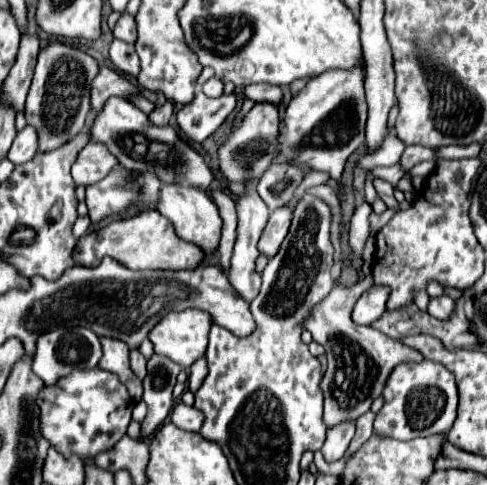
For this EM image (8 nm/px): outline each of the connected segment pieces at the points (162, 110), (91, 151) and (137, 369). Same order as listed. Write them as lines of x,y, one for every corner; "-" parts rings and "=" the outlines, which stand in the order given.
168,99
164,105
156,107
156,109
150,113
150,121
152,121
154,125
168,125
168,119
170,119
172,111
174,111
174,101
=
90,141
80,151
76,163
72,165
72,177
76,185
88,187
104,179
116,165
118,165
118,159
106,149
106,145
=
130,349
130,367
140,379
146,377
146,359
138,349

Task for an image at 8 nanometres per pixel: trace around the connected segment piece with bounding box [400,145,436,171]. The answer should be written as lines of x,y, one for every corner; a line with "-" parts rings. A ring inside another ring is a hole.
414,145
414,147
406,147
400,163
406,171
410,171
416,163
420,161
428,161
428,159
434,159
436,157
436,149
426,149
426,147
420,147
420,145

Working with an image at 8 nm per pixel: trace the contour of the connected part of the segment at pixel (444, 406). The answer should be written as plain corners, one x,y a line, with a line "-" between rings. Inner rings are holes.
434,361
398,365
388,377
382,395
384,407
374,421
374,433
382,437
406,441
414,437
428,437
434,433
448,433
456,419
458,387
454,375

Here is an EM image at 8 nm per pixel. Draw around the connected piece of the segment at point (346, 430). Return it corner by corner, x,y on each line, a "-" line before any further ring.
346,421
342,425
336,425
328,429
326,441
322,445
322,455
328,463
334,463
346,455
346,449
354,437
354,423

